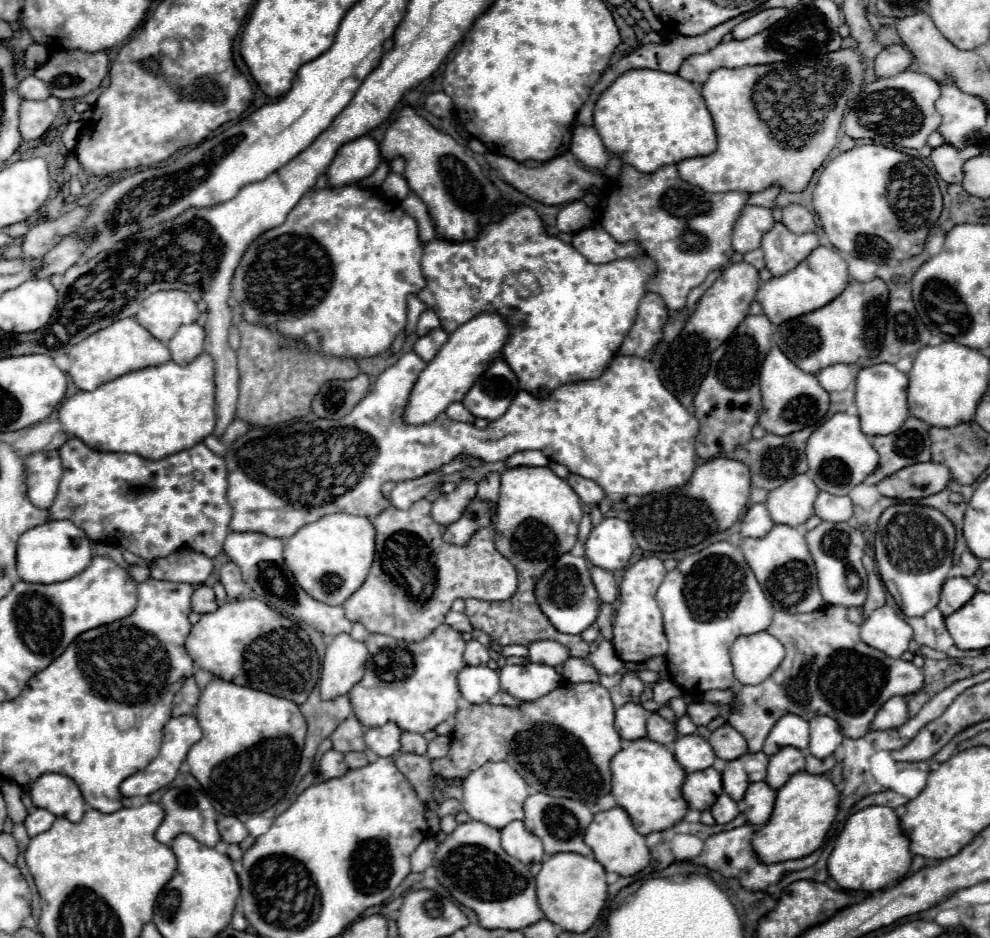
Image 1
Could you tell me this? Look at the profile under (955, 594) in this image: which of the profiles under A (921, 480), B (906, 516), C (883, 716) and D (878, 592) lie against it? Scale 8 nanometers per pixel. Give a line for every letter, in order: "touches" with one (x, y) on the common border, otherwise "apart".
A: apart
B: touches (941, 590)
C: apart
D: apart

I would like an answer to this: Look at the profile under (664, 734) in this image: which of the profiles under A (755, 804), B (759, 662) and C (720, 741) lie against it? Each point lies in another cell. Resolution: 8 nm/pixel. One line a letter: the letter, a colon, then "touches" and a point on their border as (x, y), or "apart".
A: apart
B: apart
C: apart

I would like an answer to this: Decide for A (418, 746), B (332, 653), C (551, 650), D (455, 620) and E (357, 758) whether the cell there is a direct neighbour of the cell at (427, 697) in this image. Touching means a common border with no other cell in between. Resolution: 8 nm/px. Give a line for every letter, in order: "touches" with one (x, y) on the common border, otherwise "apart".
A: touches (414, 732)
B: touches (359, 680)
C: apart
D: touches (452, 627)
E: apart

